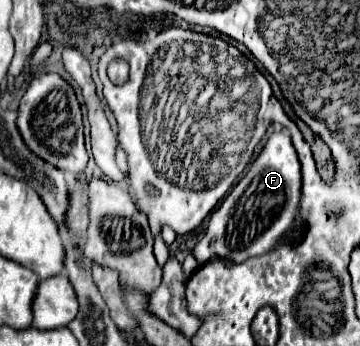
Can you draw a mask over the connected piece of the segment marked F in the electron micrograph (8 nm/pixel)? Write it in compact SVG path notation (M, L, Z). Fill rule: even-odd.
M273 133L259 157L237 181L223 203L211 213L209 227L203 241L191 251L199 265L203 265L211 255L219 255L233 263L245 261L249 257L263 255L269 251L277 239L291 227L297 217L301 197L301 169L291 137L283 133Z

